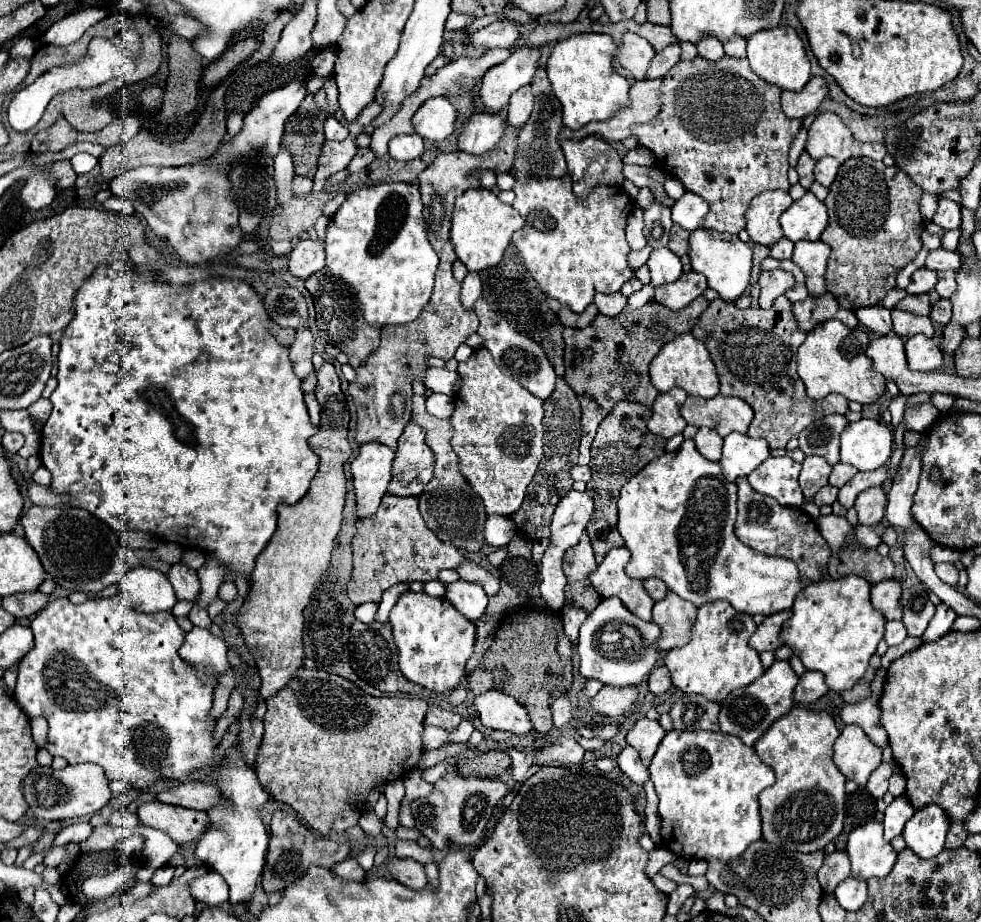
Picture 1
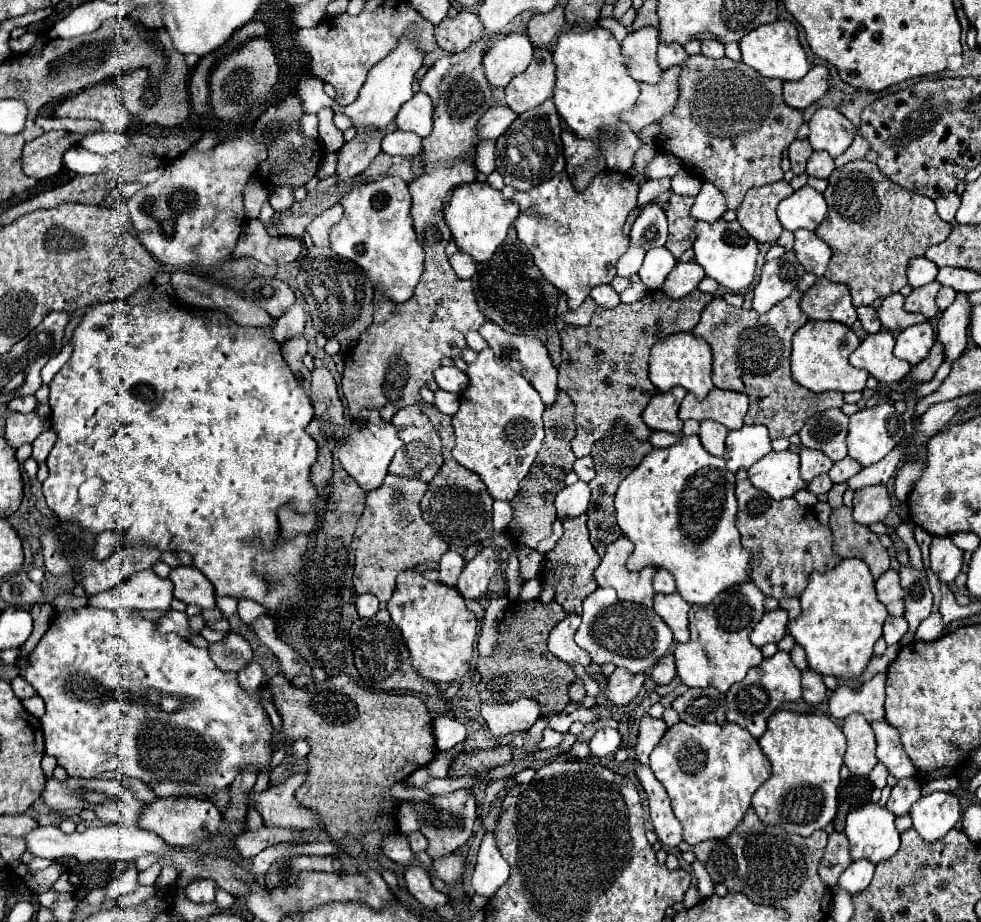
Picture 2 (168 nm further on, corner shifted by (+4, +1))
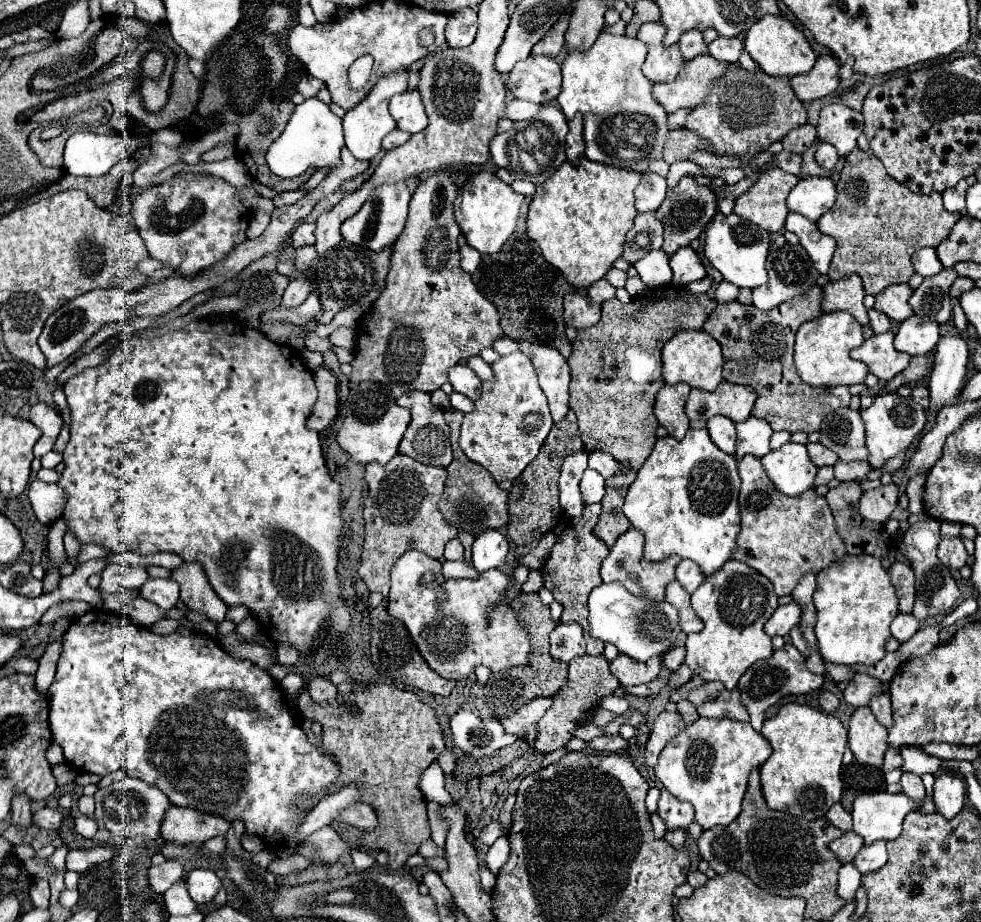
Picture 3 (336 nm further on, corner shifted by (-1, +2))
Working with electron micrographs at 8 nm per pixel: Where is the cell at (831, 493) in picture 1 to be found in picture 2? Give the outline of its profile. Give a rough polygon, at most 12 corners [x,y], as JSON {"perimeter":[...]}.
{"perimeter":[[817,475],[807,485],[813,495],[825,495],[833,483],[829,475]]}

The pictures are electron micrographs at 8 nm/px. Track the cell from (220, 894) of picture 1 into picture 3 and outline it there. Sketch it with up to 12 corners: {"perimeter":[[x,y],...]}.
{"perimeter":[[214,870],[188,872],[186,886],[196,904],[206,904],[222,888]]}

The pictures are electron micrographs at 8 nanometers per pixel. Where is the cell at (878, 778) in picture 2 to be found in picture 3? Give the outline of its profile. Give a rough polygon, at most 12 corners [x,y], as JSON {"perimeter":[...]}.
{"perimeter":[[888,748],[884,758],[884,772],[902,766],[902,754]]}

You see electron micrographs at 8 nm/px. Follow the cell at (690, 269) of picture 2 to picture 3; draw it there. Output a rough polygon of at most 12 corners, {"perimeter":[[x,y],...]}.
{"perimeter":[[692,248],[670,258],[672,280],[680,286],[706,276]]}

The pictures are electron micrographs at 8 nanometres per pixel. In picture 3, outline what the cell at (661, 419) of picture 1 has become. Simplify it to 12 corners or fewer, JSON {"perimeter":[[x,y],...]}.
{"perimeter":[[688,384],[664,386],[656,394],[654,416],[670,436],[690,428],[684,414]]}

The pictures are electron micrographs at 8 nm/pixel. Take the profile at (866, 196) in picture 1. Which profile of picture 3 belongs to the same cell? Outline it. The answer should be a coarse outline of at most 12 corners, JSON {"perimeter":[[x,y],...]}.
{"perimeter":[[854,148],[816,222],[830,280],[908,282],[910,256],[960,220]]}

